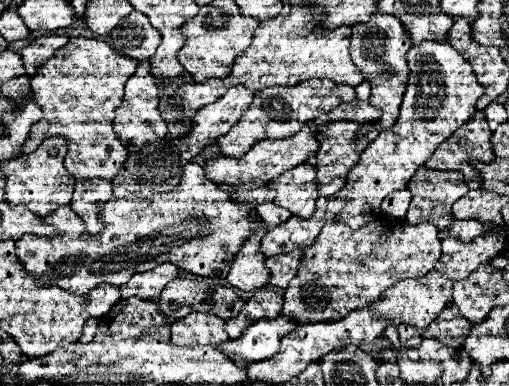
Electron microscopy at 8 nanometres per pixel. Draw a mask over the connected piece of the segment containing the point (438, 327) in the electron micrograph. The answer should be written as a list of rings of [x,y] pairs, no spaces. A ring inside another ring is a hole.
[[[449,306],[425,330],[407,328],[407,332],[405,332],[405,324],[401,324],[399,326],[399,340],[401,340],[401,346],[411,346],[413,348],[421,342],[421,338],[435,338],[435,340],[443,342],[445,346],[457,348],[457,346],[463,344],[469,330],[471,330],[469,320],[455,306]],[[405,334],[407,334],[407,338],[405,338]]]

